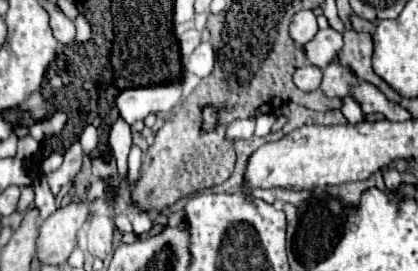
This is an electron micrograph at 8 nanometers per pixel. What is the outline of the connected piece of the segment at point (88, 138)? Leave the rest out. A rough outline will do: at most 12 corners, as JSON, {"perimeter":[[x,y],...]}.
{"perimeter":[[92,124],[80,134],[80,144],[86,154],[98,146],[98,132]]}

